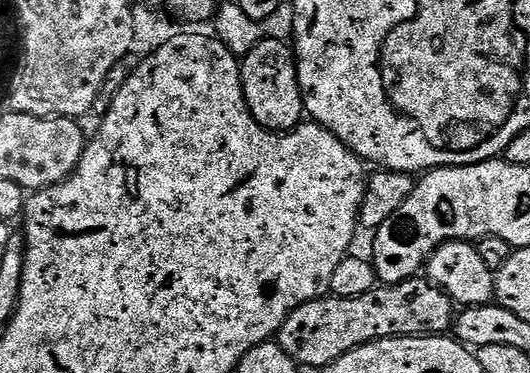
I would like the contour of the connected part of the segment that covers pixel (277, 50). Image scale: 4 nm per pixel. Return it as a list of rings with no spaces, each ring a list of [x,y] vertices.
[[[264,38],[241,60],[240,78],[247,106],[255,121],[272,133],[289,133],[301,124],[305,114],[304,98],[295,63],[295,52],[285,41]]]

